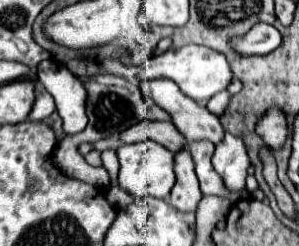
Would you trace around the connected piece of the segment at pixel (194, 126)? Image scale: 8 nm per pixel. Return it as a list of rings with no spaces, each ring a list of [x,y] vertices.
[[[170,79],[146,81],[152,99],[172,115],[172,123],[186,137],[186,141],[210,139],[214,145],[222,141],[224,127],[220,119],[206,109],[206,105],[194,103],[194,99],[180,93],[178,85]]]

